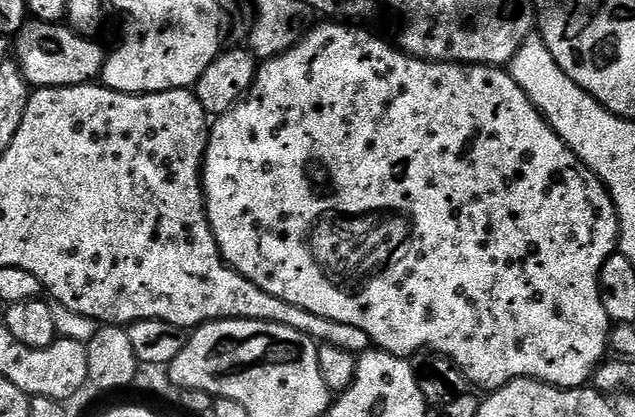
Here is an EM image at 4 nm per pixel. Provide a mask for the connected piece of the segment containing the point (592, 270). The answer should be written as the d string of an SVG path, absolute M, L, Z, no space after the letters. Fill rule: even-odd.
M326 20L321 24L323 26L312 27L299 42L297 39L284 53L265 59L258 67L258 75L254 77L249 94L231 110L213 119L202 167L202 189L206 191L206 214L209 216L216 244L222 253L222 261L236 273L243 274L249 282L256 284L256 288L268 292L268 296L276 296L288 304L296 304L296 308L304 308L316 316L364 328L364 332L368 332L371 343L377 349L387 350L389 354L399 356L411 356L410 354L414 353L417 355L419 352L444 354L461 367L463 374L475 387L483 386L486 392L493 392L514 378L525 377L541 379L556 387L585 387L591 381L590 373L594 369L595 373L607 357L605 354L612 333L612 323L602 303L602 289L598 283L604 264L615 254L618 245L618 213L606 185L574 155L574 151L566 147L560 135L548 125L546 117L534 107L524 88L520 88L520 84L516 84L514 77L505 69L496 66L471 66L465 62L428 62L424 58L412 57L397 45L394 47L381 42L376 35L369 34L366 30L354 30L358 28L353 25L343 24L338 20Z

